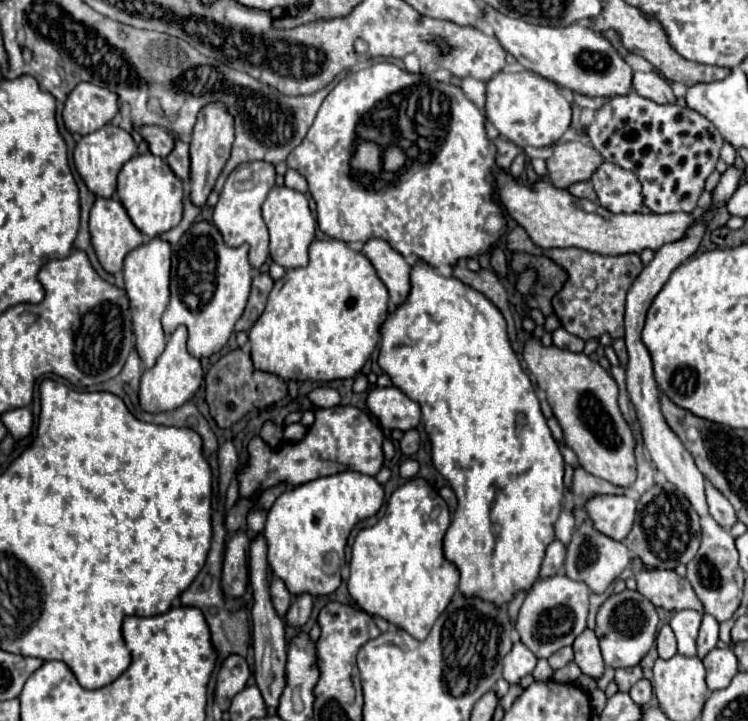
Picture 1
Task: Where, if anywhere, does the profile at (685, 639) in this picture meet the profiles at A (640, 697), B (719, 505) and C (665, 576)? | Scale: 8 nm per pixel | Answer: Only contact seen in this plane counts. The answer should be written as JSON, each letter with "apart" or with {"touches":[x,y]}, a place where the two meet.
{"A":"apart","B":"apart","C":{"touches":[688,608]}}

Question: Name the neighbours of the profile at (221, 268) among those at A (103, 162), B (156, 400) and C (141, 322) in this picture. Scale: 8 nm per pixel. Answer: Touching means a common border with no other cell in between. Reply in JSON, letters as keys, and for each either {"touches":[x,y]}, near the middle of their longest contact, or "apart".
{"A":"apart","B":{"touches":[186,340]},"C":{"touches":[169,292]}}

